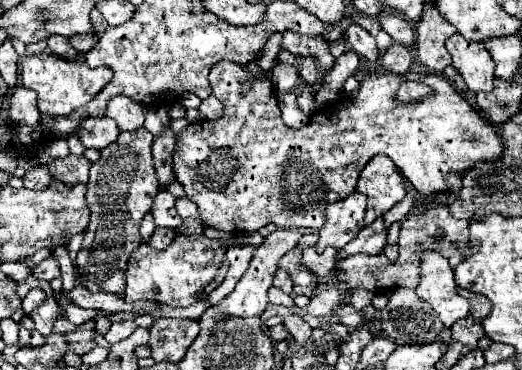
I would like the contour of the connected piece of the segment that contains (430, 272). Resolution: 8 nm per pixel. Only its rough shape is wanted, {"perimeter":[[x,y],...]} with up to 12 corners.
{"perimeter":[[422,252],[416,294],[444,328],[468,316],[440,252]]}

